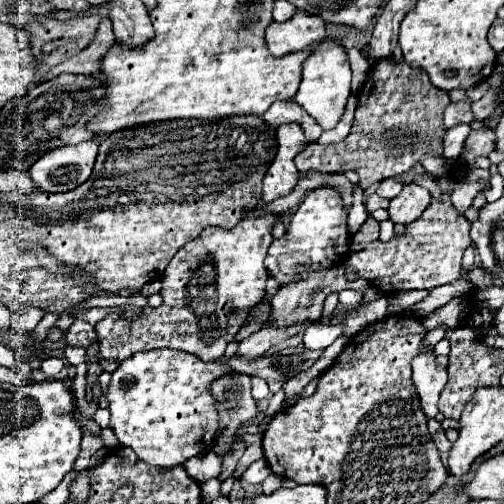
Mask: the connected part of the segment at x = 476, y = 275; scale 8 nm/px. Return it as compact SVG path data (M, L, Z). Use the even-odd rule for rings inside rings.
M474 268L474 270L468 274L468 278L472 280L474 290L482 290L482 288L488 288L488 286L494 284L494 276L490 276L490 272L486 272L486 270L482 270L482 268Z

